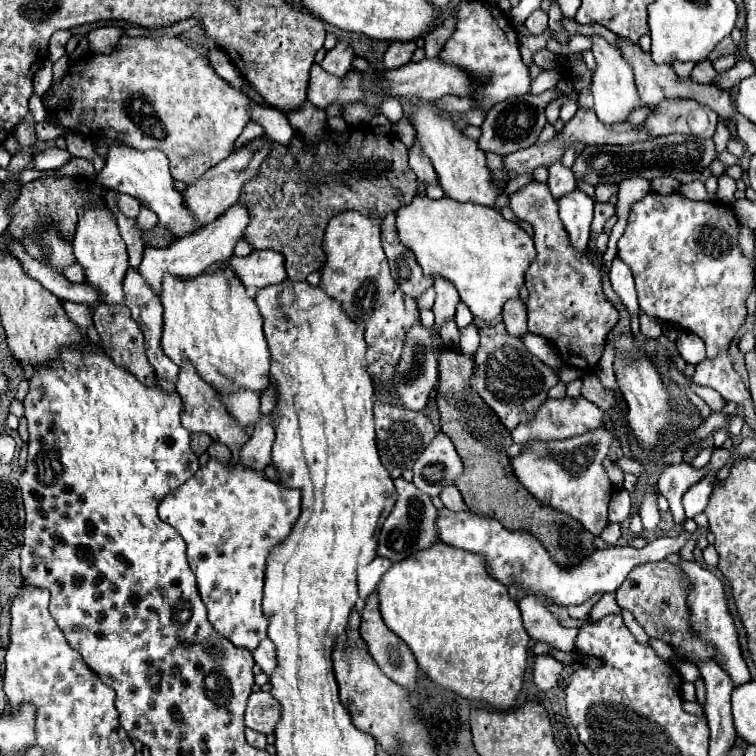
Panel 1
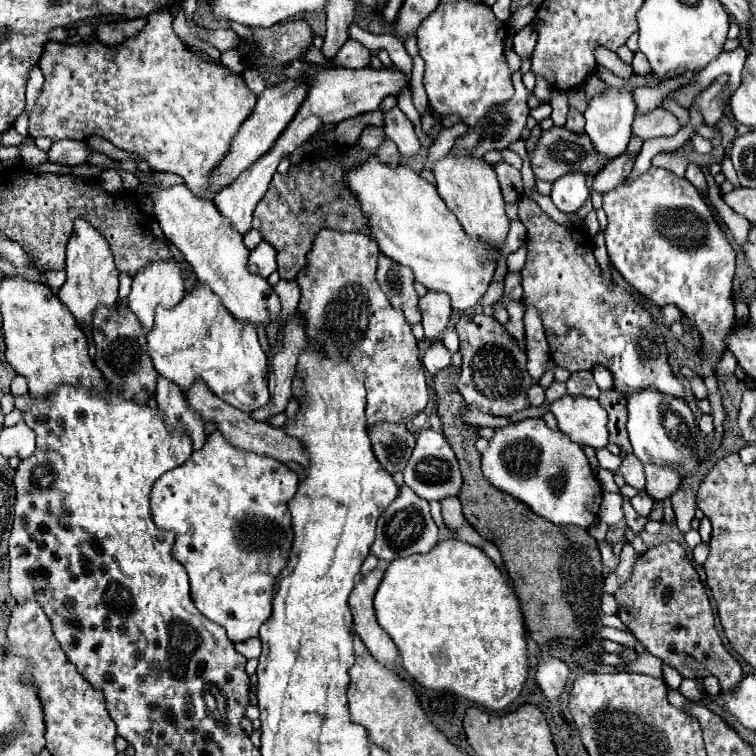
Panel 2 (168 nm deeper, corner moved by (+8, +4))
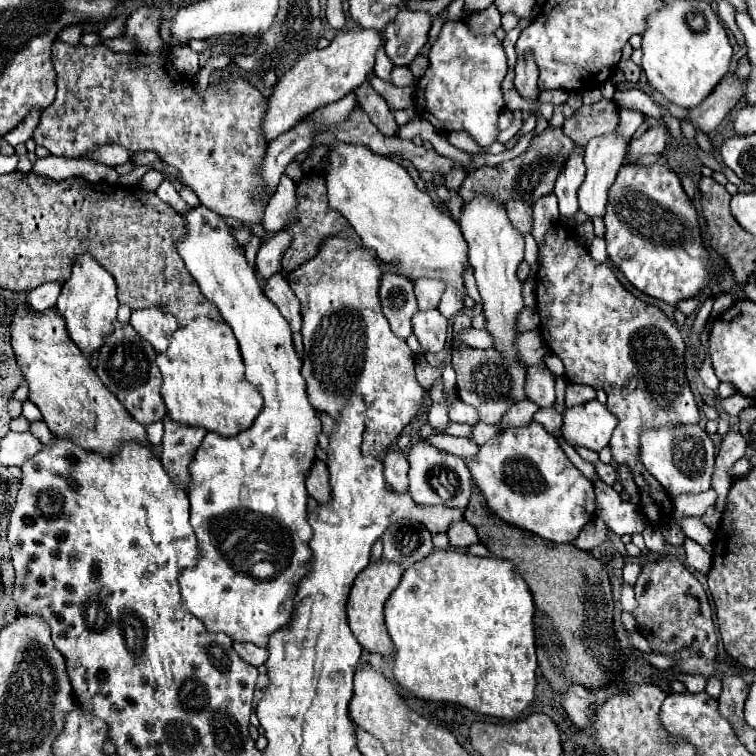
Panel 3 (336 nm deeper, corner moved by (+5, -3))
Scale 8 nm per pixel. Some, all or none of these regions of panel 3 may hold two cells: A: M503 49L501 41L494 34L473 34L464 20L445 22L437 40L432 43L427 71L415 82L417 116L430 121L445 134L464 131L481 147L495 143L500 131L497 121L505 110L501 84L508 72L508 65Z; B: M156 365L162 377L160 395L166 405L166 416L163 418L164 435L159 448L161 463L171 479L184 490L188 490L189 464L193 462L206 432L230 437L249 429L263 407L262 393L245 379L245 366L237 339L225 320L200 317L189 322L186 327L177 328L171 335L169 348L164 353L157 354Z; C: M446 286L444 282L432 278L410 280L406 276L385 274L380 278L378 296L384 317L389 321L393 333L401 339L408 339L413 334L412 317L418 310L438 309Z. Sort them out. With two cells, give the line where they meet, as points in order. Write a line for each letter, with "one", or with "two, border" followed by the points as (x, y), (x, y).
A: one
B: two, border (166, 416), (168, 415), (178, 424), (198, 426), (205, 432)
C: two, border (413, 281), (413, 291), (418, 309)

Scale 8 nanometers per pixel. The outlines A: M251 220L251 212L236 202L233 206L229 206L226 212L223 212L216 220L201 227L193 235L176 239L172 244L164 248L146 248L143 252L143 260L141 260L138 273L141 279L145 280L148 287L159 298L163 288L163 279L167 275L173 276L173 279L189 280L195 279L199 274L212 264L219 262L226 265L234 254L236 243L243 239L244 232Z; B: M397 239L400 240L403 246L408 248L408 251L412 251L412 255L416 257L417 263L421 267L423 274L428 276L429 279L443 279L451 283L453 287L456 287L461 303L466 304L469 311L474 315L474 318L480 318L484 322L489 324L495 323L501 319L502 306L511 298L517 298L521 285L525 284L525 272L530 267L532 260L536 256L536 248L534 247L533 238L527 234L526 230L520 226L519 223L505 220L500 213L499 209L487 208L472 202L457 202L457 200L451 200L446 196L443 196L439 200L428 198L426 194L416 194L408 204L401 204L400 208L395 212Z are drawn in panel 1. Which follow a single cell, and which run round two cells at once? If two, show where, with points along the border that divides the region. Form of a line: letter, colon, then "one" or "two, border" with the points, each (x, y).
A: one
B: one

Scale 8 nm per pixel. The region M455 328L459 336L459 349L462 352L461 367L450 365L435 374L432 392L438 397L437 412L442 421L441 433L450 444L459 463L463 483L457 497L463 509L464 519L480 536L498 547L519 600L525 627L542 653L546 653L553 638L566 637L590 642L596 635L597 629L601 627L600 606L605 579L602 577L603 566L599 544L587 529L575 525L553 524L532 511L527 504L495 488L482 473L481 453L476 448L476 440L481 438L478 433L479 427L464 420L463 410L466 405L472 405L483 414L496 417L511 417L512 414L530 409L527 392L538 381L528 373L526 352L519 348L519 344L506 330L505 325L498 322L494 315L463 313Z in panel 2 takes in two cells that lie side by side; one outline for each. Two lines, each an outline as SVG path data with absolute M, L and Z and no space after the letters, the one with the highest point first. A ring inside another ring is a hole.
M467 312L461 315L455 328L462 352L457 387L467 405L496 417L511 417L512 414L530 409L527 392L538 381L528 373L526 352L519 348L505 325L498 322L494 315Z
M447 366L435 374L432 392L438 397L437 412L442 421L441 433L450 444L459 463L463 483L457 497L460 500L465 521L476 529L476 532L498 547L504 567L519 600L525 627L529 636L546 653L550 640L553 638L575 638L590 642L601 627L601 597L605 579L602 577L599 544L587 532L587 529L575 525L558 525L536 514L527 504L523 504L514 496L495 488L485 478L481 467L481 453L476 448L476 440L480 439L478 425L472 425L464 420L463 410L467 402L458 391L461 367Z

